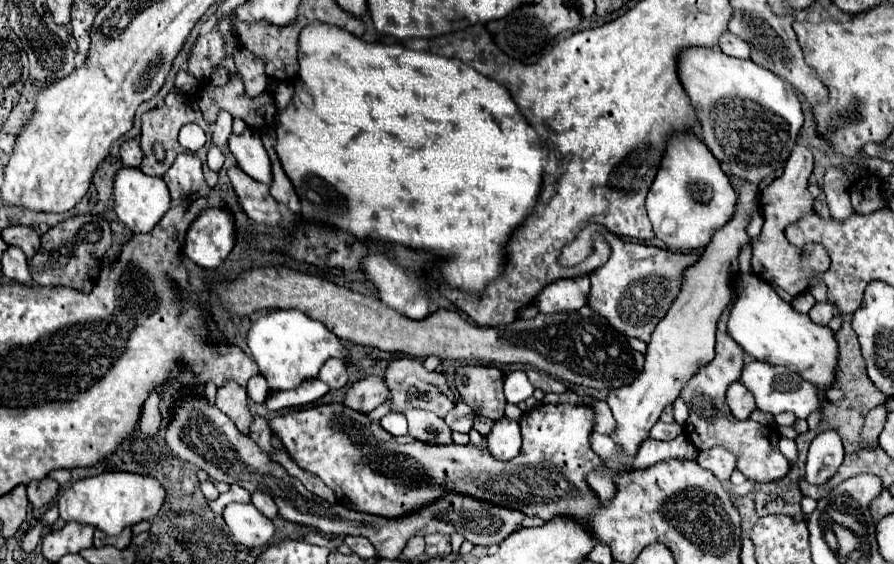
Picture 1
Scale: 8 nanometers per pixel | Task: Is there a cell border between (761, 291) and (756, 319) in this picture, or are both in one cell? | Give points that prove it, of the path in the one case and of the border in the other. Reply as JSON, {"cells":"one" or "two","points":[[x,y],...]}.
{"cells":"one","points":[[750,318]]}

